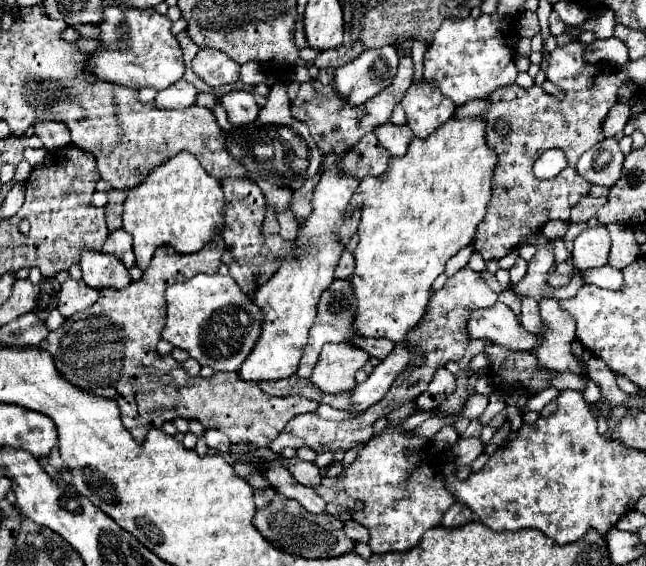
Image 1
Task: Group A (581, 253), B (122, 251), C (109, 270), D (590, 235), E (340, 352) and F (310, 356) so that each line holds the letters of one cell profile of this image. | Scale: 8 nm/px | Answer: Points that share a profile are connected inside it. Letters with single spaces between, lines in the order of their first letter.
A D
B
C
E
F

